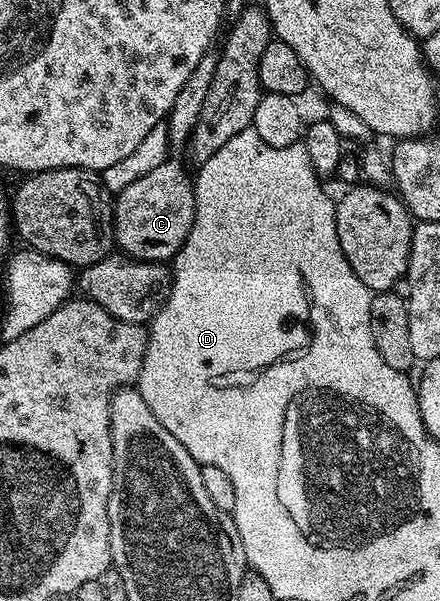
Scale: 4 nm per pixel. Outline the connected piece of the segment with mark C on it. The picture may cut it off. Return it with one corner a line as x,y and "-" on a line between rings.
170,158
163,162
163,166
151,170
151,174
143,174
139,182
131,182
127,190
117,192
112,205
113,238
116,247
126,257
134,260
169,262
187,242
187,234
191,234
191,226
195,222
195,180
190,173
189,176
185,173
184,166
176,158

